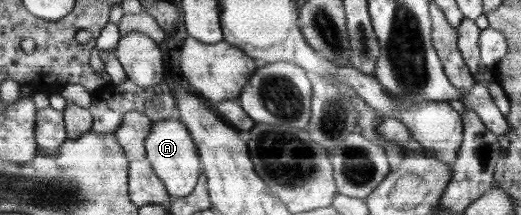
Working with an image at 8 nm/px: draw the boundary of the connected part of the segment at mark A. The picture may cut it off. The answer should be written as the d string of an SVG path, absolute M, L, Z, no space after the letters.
M172 117L153 122L149 135L145 137L145 157L153 173L163 182L172 198L185 197L195 189L201 174L200 157L194 139L179 118Z

